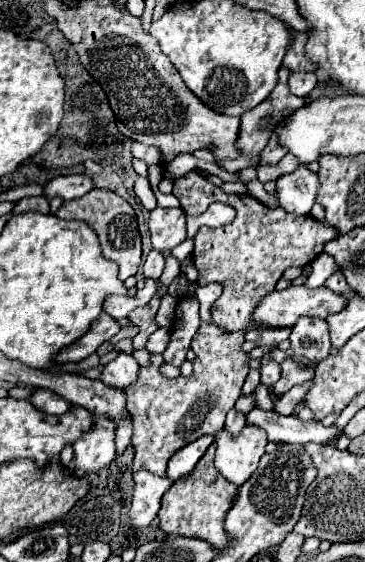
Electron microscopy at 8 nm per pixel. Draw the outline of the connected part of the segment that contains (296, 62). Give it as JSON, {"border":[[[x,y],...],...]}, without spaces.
{"border":[[[295,32],[295,40],[289,48],[289,54],[285,56],[285,66],[289,66],[293,72],[315,72],[317,70],[317,64],[311,62],[307,56],[305,56],[305,44],[307,44],[307,36],[303,32]]]}

